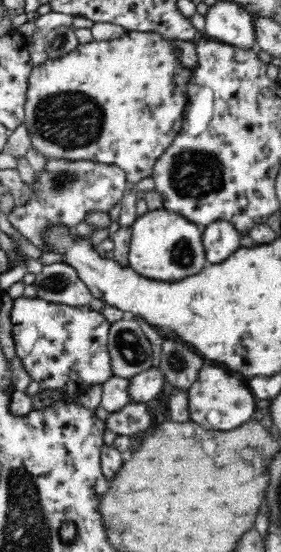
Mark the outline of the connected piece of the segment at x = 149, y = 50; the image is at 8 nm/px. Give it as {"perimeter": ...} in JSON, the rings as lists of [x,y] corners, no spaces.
{"perimeter":[[[127,31],[115,40],[80,44],[73,52],[33,68],[29,78],[25,124],[31,142],[47,158],[92,160],[113,164],[126,172],[128,182],[151,177],[157,160],[183,130],[193,69],[185,68],[173,40],[155,31]]]}

